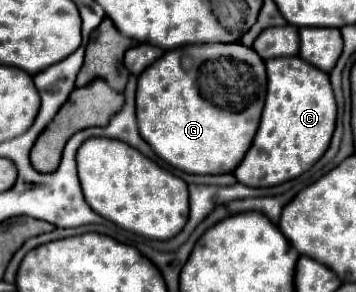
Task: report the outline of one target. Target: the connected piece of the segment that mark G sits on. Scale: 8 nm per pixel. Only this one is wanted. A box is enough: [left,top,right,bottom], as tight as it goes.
[137,42,265,174]

